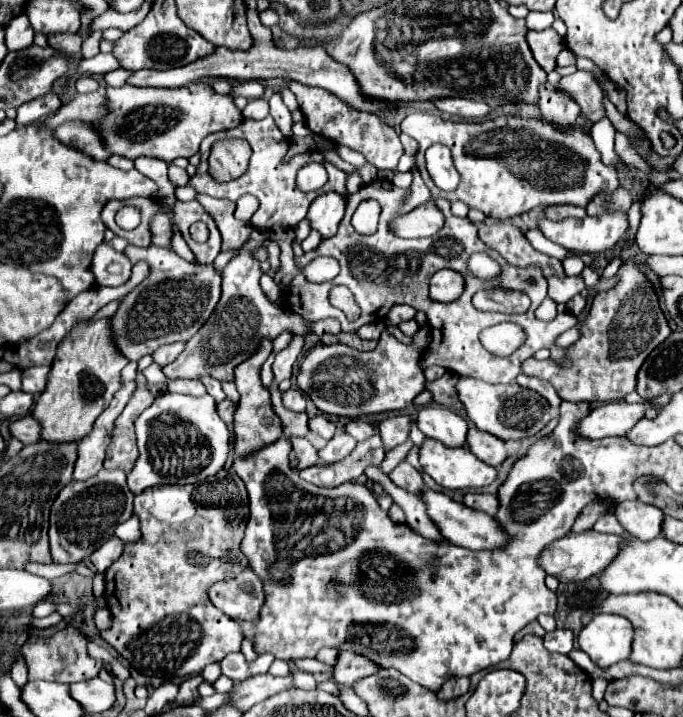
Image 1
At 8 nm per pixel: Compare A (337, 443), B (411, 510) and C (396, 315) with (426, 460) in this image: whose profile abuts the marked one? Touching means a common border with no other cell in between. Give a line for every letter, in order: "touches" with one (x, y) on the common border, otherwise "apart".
A: apart
B: apart
C: apart

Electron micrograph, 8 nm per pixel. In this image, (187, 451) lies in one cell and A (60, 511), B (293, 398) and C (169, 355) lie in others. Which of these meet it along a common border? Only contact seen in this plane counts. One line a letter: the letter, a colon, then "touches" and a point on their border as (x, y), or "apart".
A: touches (127, 484)
B: apart
C: apart

